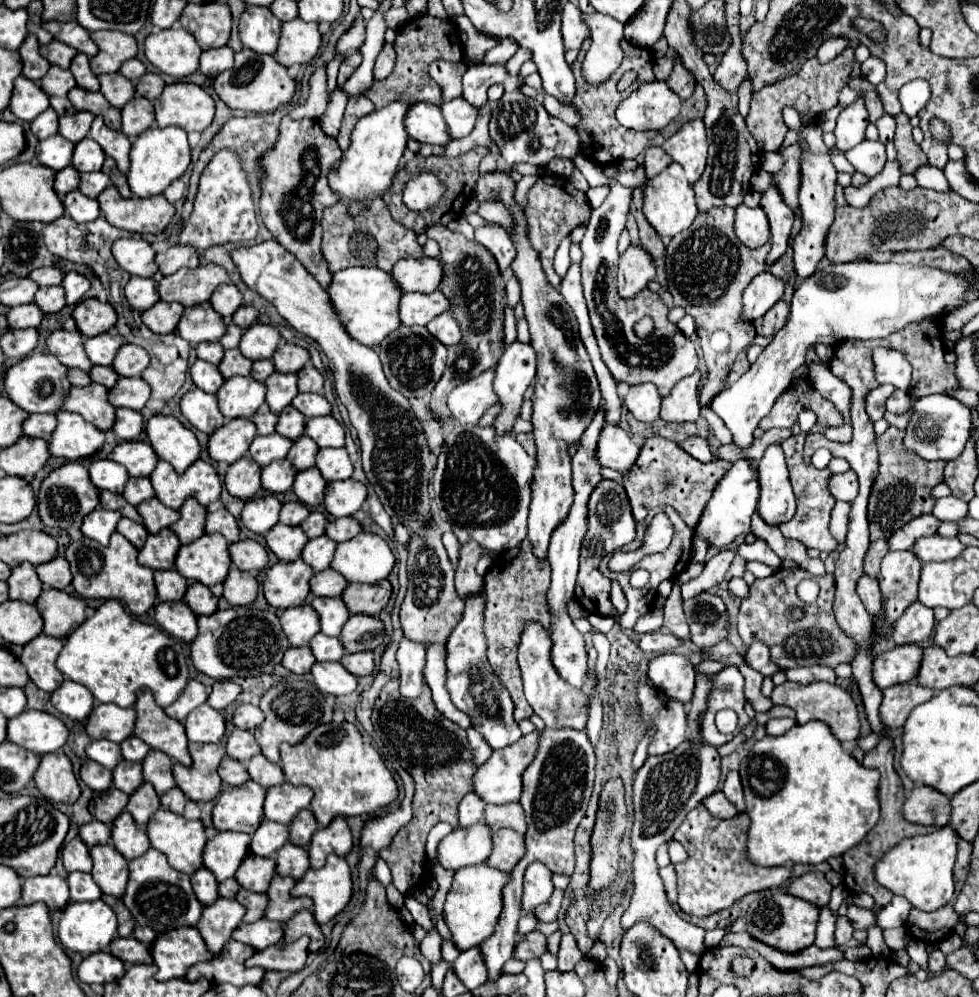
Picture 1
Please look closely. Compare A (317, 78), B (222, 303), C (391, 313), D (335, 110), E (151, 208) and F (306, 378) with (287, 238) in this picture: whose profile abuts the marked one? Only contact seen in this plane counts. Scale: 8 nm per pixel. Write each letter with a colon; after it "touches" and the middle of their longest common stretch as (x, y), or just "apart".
A: touches (301, 119)
B: apart
C: touches (331, 282)
D: touches (325, 132)
E: apart
F: apart

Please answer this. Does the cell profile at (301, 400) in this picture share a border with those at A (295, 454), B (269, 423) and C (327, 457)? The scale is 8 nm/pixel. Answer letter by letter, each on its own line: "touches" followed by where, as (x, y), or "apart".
A: apart
B: apart
C: apart

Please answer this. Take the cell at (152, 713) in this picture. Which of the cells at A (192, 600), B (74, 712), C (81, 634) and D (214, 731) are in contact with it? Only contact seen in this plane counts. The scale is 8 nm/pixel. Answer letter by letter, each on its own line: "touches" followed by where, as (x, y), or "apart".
A: apart
B: apart
C: touches (153, 697)
D: touches (185, 732)

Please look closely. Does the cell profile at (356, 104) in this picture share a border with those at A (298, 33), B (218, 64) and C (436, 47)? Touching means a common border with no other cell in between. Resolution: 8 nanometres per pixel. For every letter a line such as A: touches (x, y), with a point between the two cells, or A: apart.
A: apart
B: apart
C: touches (370, 100)

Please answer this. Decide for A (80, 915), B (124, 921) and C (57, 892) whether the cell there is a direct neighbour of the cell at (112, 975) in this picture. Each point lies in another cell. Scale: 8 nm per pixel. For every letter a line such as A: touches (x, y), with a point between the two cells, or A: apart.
A: touches (95, 951)
B: apart
C: apart

